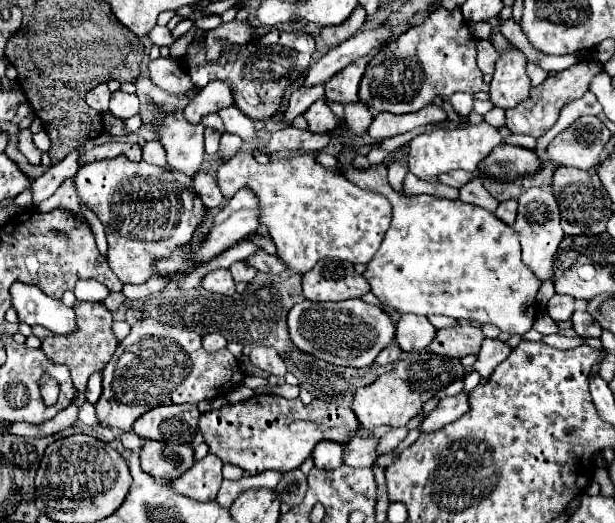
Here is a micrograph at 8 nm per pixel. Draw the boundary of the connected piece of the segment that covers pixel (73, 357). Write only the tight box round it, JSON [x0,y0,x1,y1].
[33,301,117,391]

